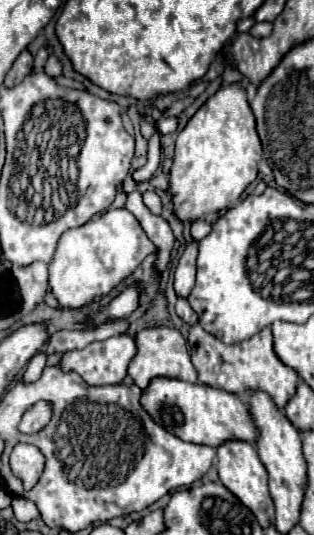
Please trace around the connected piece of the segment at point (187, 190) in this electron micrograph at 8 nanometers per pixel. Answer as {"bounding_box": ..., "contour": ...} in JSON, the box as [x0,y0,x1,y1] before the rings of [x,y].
{"bounding_box":[170,84,262,222],"contour":[[[228,84],[228,86],[222,86],[216,90],[216,94],[212,94],[200,108],[198,112],[188,120],[188,124],[184,126],[182,132],[178,132],[178,138],[176,138],[176,154],[174,154],[174,164],[170,168],[170,192],[174,194],[172,196],[172,204],[174,204],[174,214],[182,220],[182,222],[188,222],[188,220],[198,220],[210,212],[226,212],[226,208],[236,202],[240,198],[240,194],[246,190],[246,186],[250,182],[254,182],[256,174],[258,174],[258,162],[262,160],[262,144],[260,144],[260,138],[258,138],[258,132],[256,132],[256,120],[254,120],[254,114],[252,114],[252,108],[246,100],[246,90],[240,86],[240,84]]]}

